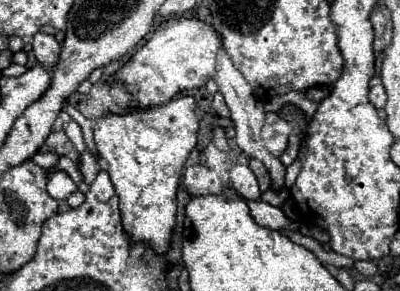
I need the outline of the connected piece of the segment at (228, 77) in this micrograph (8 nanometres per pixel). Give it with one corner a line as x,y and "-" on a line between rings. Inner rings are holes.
224,51
218,53
218,71
216,71
216,75
214,75
214,81
218,83
218,89
220,89
220,93
224,95
224,101
226,101
226,105
228,105
228,109
230,109
230,119
232,119
232,123
234,123
234,127
236,127
236,143
238,143
238,147
240,147
248,157
258,159
258,161
264,163
264,167
270,171
270,179
272,179
270,189
274,189
274,191
284,189
284,173
286,173
286,167
280,163
278,157
274,157
274,155
270,155
270,153
266,151
266,147
262,145
262,139
260,139
260,131
262,131
262,127
264,127
262,101
256,99
256,95
254,95
252,87
248,85
248,81
246,81
246,79
242,77
242,73
232,65
230,57
228,57

